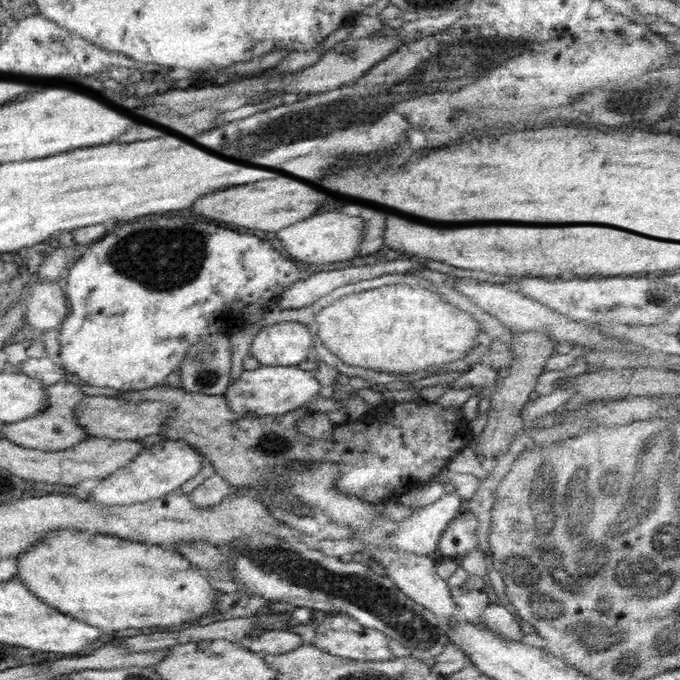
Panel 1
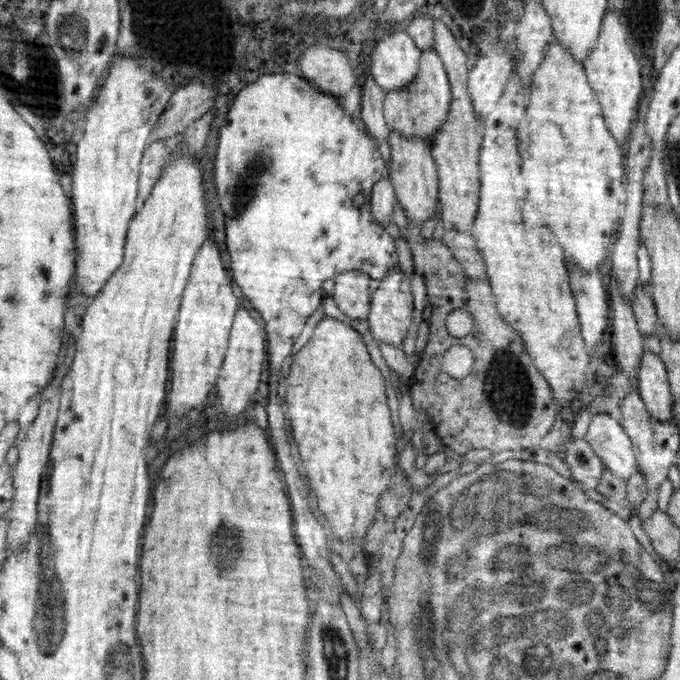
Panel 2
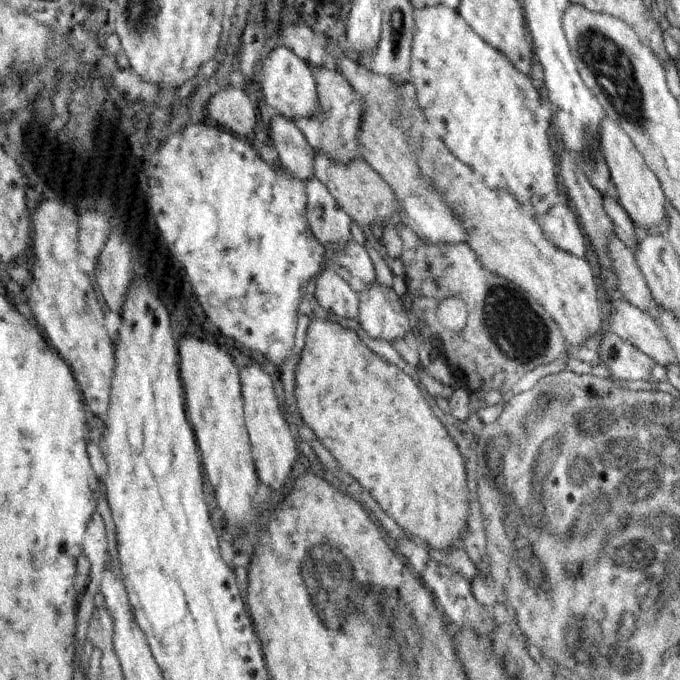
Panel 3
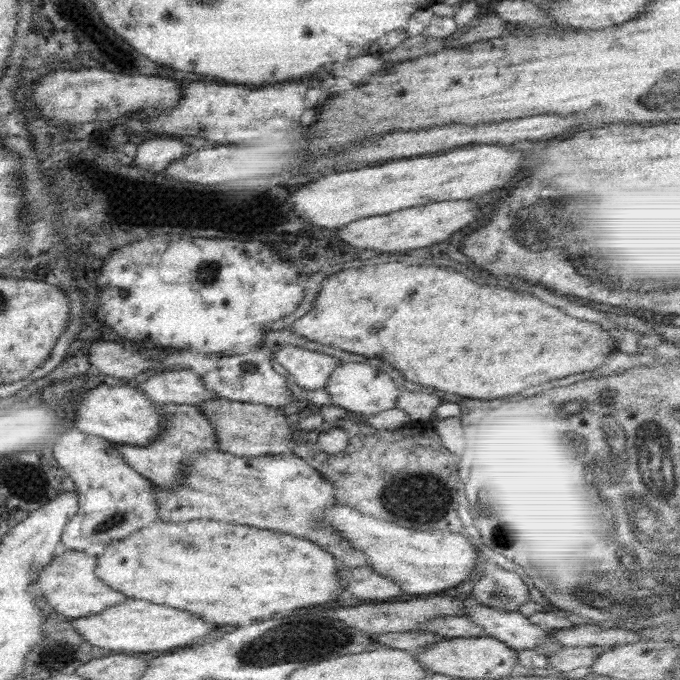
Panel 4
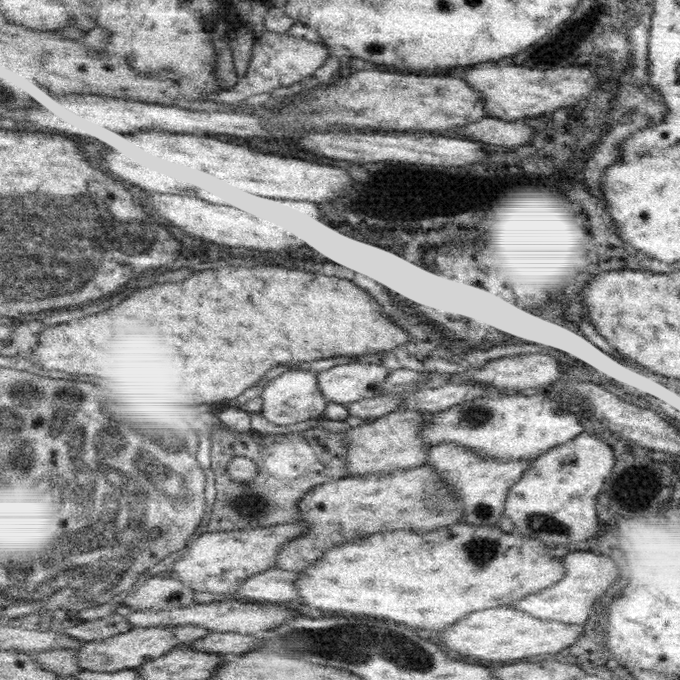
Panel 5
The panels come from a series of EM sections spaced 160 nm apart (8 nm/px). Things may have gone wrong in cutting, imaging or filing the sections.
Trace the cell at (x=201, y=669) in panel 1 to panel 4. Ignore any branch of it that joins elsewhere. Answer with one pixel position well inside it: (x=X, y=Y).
(x=395, y=670)

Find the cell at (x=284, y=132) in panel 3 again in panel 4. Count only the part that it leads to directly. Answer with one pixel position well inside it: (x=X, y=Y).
(x=184, y=387)

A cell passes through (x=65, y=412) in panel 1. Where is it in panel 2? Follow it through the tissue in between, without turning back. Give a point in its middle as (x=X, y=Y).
(x=418, y=109)

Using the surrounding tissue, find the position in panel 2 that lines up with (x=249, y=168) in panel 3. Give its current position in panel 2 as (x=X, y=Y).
(x=328, y=145)

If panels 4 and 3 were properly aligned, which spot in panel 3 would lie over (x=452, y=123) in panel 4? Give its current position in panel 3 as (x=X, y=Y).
(x=199, y=540)

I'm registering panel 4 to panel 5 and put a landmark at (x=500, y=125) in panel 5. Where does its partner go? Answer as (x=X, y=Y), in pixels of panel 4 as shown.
(x=184, y=134)

